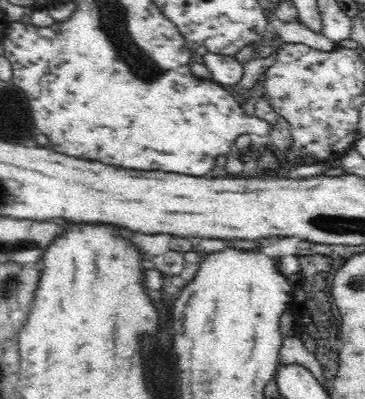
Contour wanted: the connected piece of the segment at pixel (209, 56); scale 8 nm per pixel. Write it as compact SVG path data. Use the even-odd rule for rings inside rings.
M209 51L201 54L199 58L207 68L210 80L214 80L219 85L234 85L242 76L242 66L234 56Z

